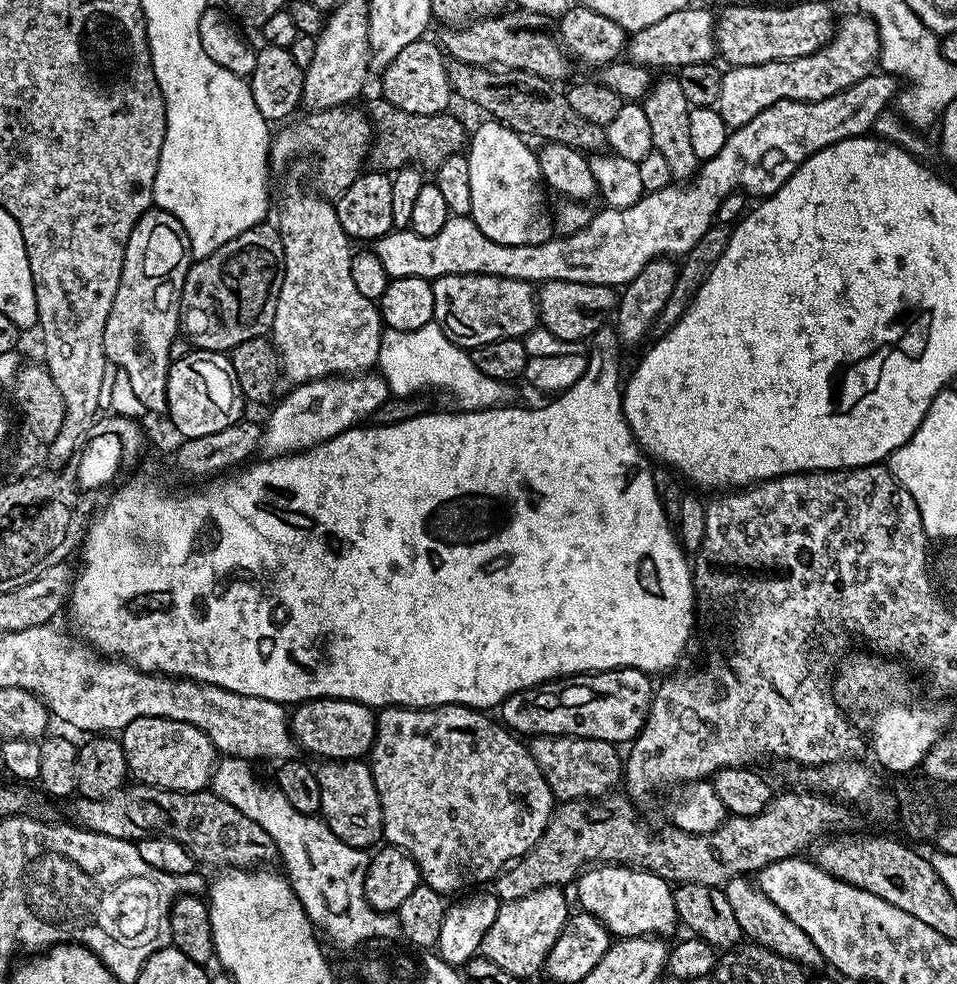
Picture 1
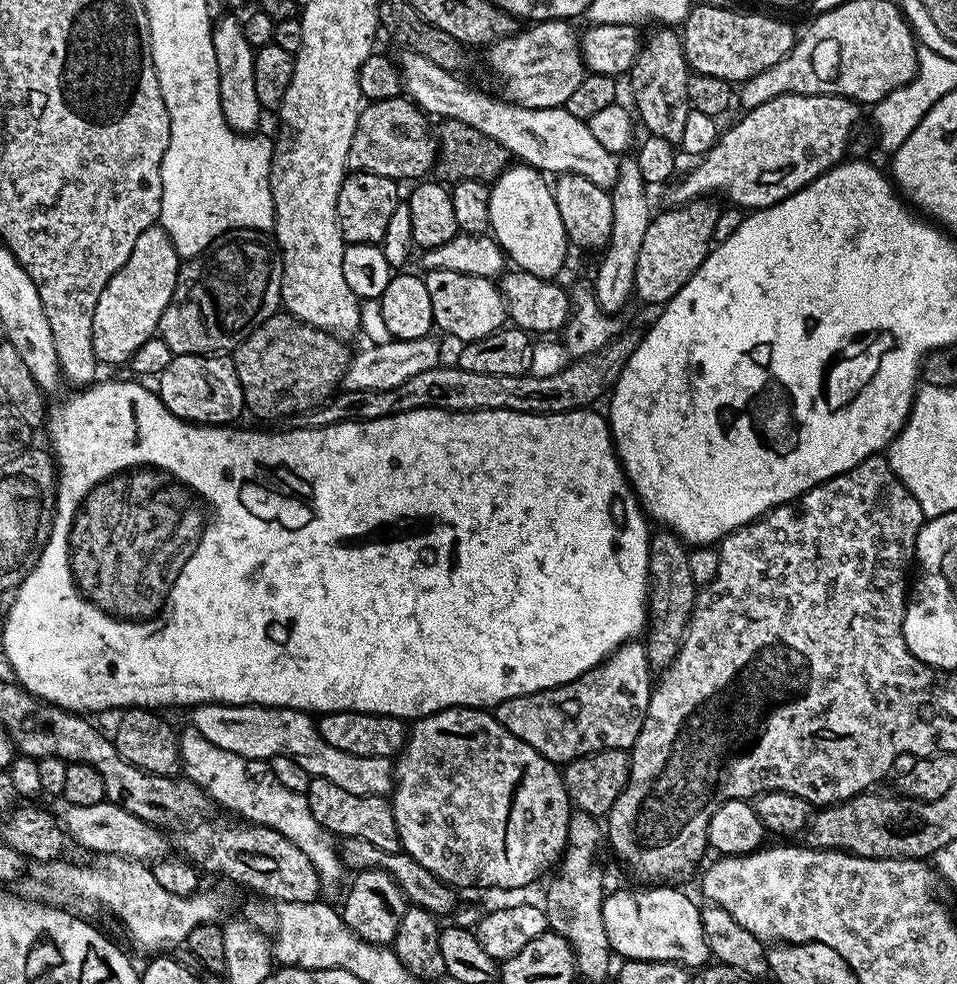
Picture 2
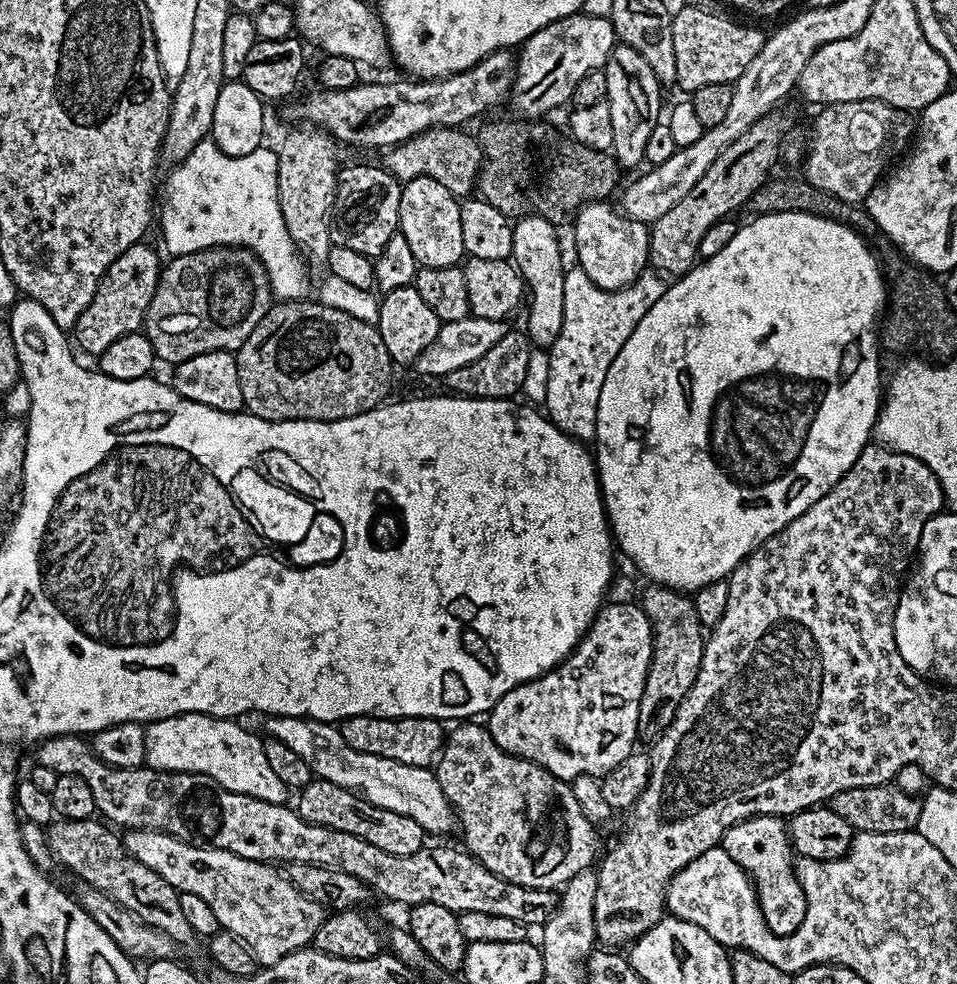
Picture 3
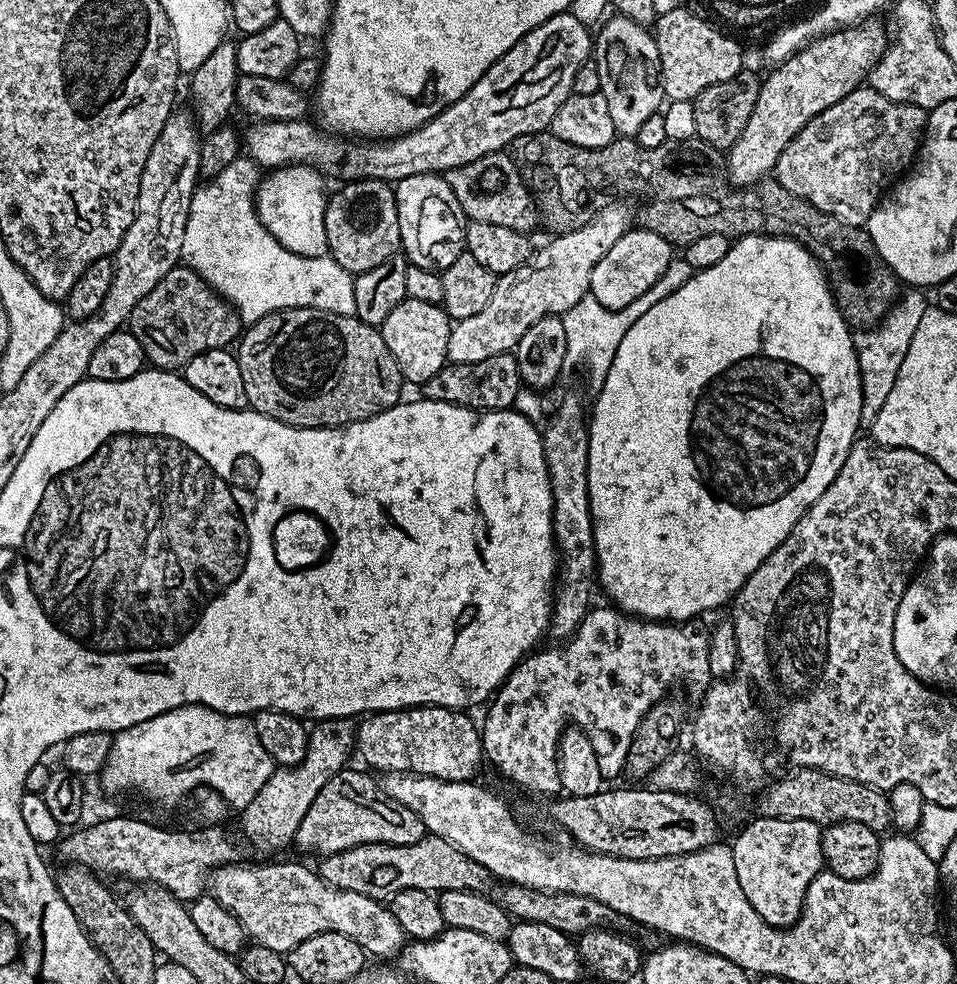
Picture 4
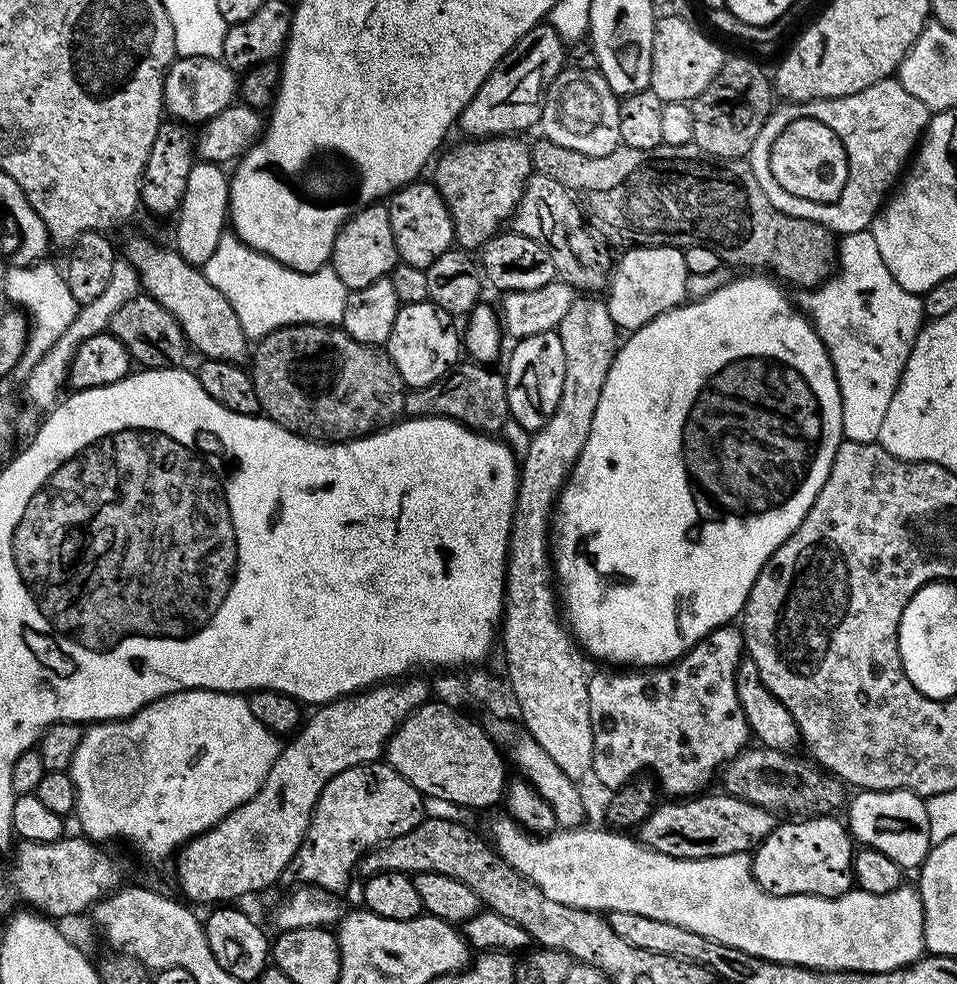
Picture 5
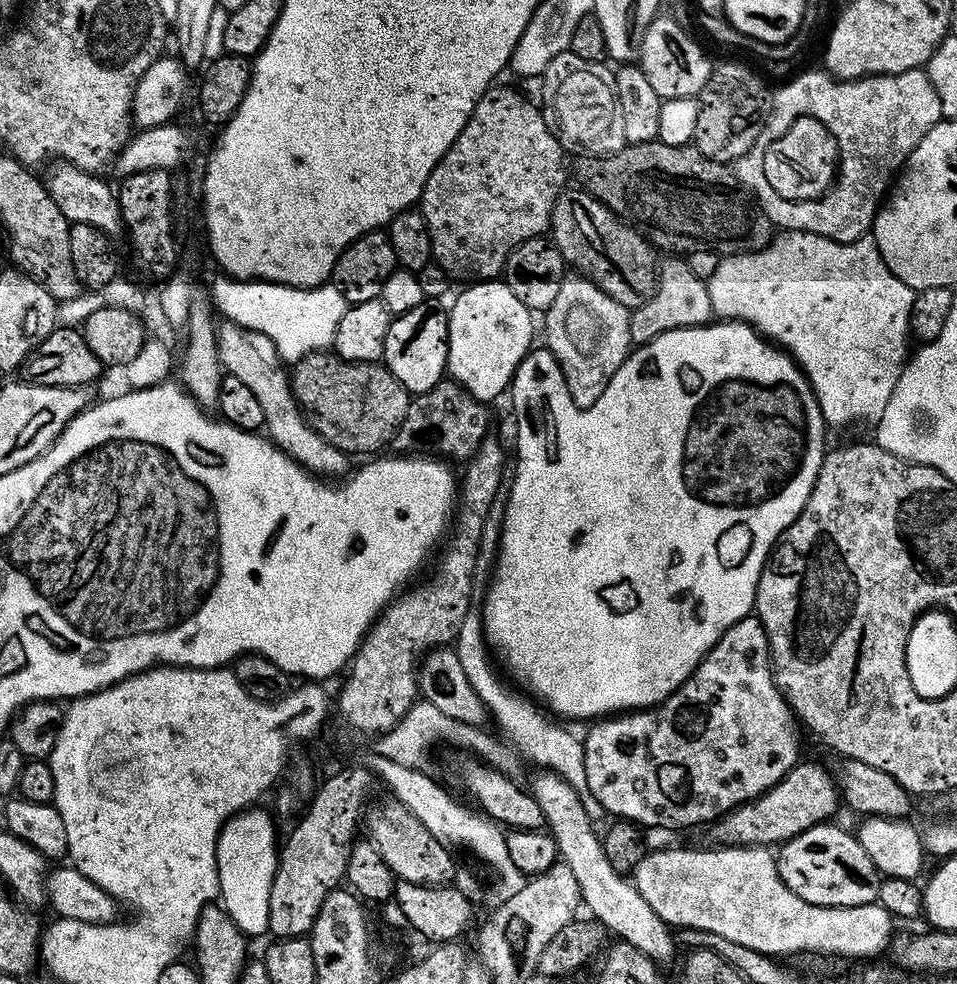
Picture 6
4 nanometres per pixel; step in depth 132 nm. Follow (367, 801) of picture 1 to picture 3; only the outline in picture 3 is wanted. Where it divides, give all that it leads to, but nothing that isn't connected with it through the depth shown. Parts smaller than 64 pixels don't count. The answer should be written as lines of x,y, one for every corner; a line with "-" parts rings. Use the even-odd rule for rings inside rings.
313,779
305,788
299,789
298,796
298,811
306,822
354,834
378,846
378,850
386,850
386,854
409,856
425,847
426,833
422,826
418,826
418,822
414,822
414,818
406,818
406,814
394,814
394,810
382,810
382,806
374,806
342,786
334,786
334,782

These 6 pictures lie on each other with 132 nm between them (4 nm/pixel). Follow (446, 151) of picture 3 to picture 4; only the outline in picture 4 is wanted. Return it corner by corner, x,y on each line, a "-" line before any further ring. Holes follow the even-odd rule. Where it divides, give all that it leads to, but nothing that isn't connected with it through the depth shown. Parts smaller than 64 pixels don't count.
507,151
491,152
474,162
466,162
466,166
447,173
446,179
469,221
490,222
525,234
531,233
538,221
536,201
524,185
515,159

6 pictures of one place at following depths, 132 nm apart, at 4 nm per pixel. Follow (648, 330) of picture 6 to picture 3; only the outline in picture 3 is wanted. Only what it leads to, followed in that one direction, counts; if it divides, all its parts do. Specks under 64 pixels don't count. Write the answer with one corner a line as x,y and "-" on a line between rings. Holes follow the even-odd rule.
611,203
588,204
576,215
576,244
580,247
578,267
590,276
594,286
606,291
618,291
638,278
640,272
649,267
649,225
629,220
619,211
612,212

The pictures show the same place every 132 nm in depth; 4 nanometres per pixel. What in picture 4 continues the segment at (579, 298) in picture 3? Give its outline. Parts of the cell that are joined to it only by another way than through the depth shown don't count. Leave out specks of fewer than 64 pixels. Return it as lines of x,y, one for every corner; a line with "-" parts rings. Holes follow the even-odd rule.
682,256
675,257
663,272
662,278
650,290
646,290
641,297
636,298
630,302
629,306
618,311
612,311
602,306
591,294
584,296
561,317
565,367
571,370
571,368
586,364
592,390
598,392
604,385
606,374
609,372
610,366
613,365
614,354
617,352
618,346
622,344
626,331
630,330
631,326
634,326
655,303
668,298
680,286
685,285
695,273
695,268
690,266

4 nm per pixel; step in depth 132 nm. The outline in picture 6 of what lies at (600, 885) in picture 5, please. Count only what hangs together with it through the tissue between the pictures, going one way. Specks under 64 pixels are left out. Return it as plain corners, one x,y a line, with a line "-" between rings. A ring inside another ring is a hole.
716,846
711,849
713,852
695,852
692,848
668,848
665,852
649,851
644,860
638,863
634,871
634,883
640,896
646,898
650,910
658,914
664,923
673,929
697,928
710,934
718,934
738,946
750,946
750,950
758,950
766,956
773,958
783,957
783,952
833,952
836,956
876,956
880,951
887,949
894,939
892,923
894,917
891,912
886,911
880,903
867,904
866,906
850,906
849,908
827,908
826,906
814,906
810,902
802,902
798,894
794,894
782,882
782,878
776,869
776,856
764,846

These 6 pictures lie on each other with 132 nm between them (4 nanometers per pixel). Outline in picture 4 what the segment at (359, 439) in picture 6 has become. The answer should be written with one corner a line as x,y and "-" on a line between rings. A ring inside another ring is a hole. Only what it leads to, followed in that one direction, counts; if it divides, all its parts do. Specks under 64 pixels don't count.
283,308
266,314
266,318
258,322
247,325
239,337
239,344
240,349
235,349
234,355
238,362
238,370
242,370
242,383
246,386
248,408
253,412
260,412
264,416
274,418
291,428
344,428
354,422
369,420
401,403
400,391
406,388
404,376
398,370
398,362
394,362
394,354
390,354
390,346
386,346
379,327
362,322
356,315
330,314
326,310
314,310
313,308

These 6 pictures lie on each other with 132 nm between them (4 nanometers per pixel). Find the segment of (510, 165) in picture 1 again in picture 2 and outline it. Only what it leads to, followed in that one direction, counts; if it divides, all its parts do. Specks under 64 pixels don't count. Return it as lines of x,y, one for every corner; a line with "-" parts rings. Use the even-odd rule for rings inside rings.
514,164
493,181
490,196
490,230
517,269
535,277
555,279
566,262
570,241
547,177
528,165

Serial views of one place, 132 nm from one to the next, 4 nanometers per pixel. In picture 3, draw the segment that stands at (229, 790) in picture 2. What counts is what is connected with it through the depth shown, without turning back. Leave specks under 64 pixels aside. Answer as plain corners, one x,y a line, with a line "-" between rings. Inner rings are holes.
183,712
180,716
153,720
144,729
147,767
160,768
163,772
197,772
214,778
214,782
226,786
226,790
275,804
285,803
290,789
270,767
264,740
240,724
243,723
232,718
217,718
201,712

